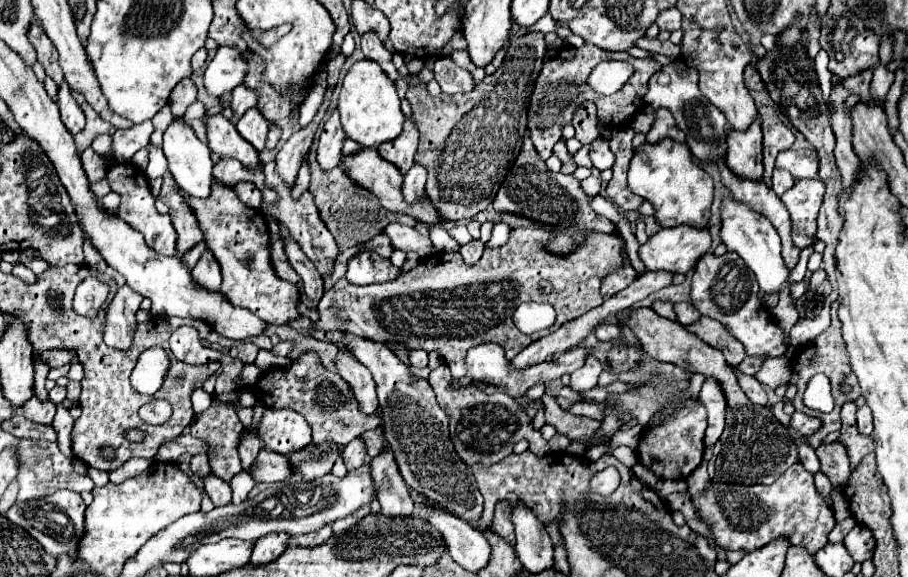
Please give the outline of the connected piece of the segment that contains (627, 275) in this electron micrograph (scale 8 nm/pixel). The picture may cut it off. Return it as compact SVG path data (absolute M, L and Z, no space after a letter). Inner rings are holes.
M625 263L625 267L621 271L615 271L615 273L609 273L607 277L603 277L603 281L601 281L601 297L603 299L613 297L615 293L619 293L627 285L631 285L635 281L635 277L637 275L635 275L631 263Z

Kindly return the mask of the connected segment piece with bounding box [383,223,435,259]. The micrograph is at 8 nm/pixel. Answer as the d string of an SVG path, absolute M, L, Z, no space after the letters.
M391 223L391 225L385 227L383 233L389 237L393 249L401 249L401 251L405 251L405 253L407 253L407 251L415 251L415 253L419 253L423 259L435 253L433 243L431 243L427 237L419 235L419 233L417 233L413 227L409 227L409 225Z

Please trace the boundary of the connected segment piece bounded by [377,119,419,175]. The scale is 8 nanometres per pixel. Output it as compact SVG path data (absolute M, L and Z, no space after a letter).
M407 119L401 135L391 143L381 143L377 147L377 151L383 159L393 163L405 175L413 165L413 157L415 157L415 151L417 151L417 139L419 139L419 133L415 131L413 121Z

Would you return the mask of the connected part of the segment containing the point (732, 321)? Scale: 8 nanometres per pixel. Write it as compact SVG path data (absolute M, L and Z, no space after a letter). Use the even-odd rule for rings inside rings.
M707 253L695 265L691 281L691 301L699 309L699 313L719 321L727 329L727 333L745 347L747 355L781 357L787 353L787 345L783 343L785 333L773 321L773 315L769 315L757 293L759 287L755 283L755 275L751 275L751 269L747 269L743 259L739 259L739 255L735 253L725 253L723 257Z

